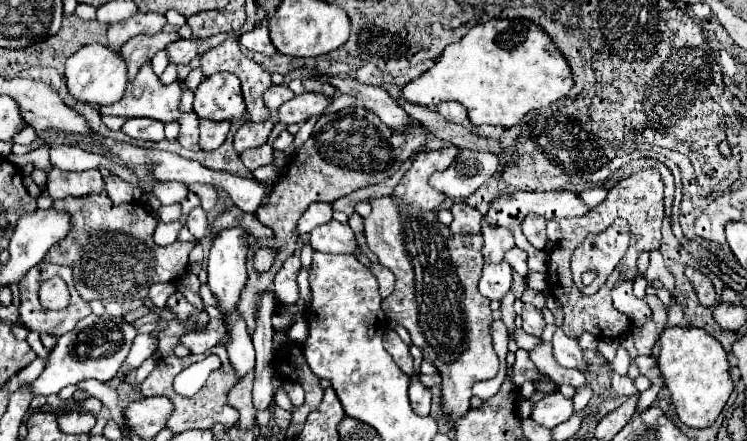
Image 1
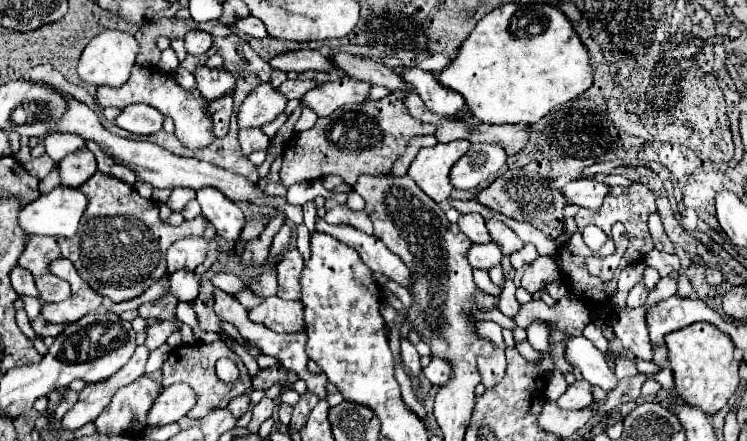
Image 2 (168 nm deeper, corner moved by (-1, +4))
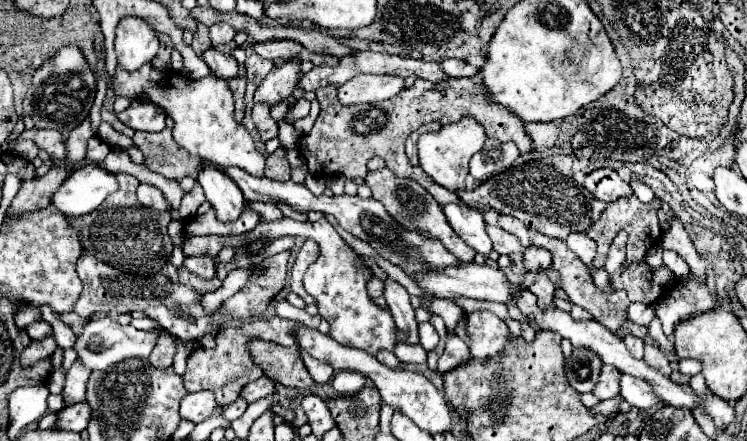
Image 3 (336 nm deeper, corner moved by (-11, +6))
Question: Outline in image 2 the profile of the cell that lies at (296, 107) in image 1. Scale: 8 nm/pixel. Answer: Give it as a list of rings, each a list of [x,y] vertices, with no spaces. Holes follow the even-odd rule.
[[[342,76],[334,82],[326,82],[314,90],[310,90],[302,98],[302,104],[310,106],[318,116],[330,116],[334,110],[338,110],[346,104],[368,102],[370,86],[372,84],[368,84],[368,82]]]

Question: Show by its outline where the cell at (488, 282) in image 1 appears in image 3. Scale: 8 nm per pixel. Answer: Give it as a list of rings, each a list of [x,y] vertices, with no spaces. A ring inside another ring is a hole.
[[[446,204],[442,206],[450,226],[454,232],[478,254],[488,256],[492,252],[492,240],[488,238],[484,230],[484,218],[482,212],[464,204]]]

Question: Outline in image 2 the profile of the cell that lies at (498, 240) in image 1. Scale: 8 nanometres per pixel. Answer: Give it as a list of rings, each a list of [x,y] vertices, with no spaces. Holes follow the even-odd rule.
[[[488,220],[486,226],[488,226],[488,232],[490,232],[492,240],[500,246],[502,254],[510,256],[512,252],[516,252],[516,250],[520,250],[524,246],[524,242],[504,222],[500,222],[500,220]]]

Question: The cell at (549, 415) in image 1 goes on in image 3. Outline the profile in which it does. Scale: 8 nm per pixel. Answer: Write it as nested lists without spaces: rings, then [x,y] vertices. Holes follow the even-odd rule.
[[[602,366],[600,378],[598,378],[592,394],[594,394],[596,398],[600,398],[600,400],[614,398],[614,396],[620,392],[618,378],[620,378],[620,372],[616,372],[616,368],[612,368],[612,366]]]

